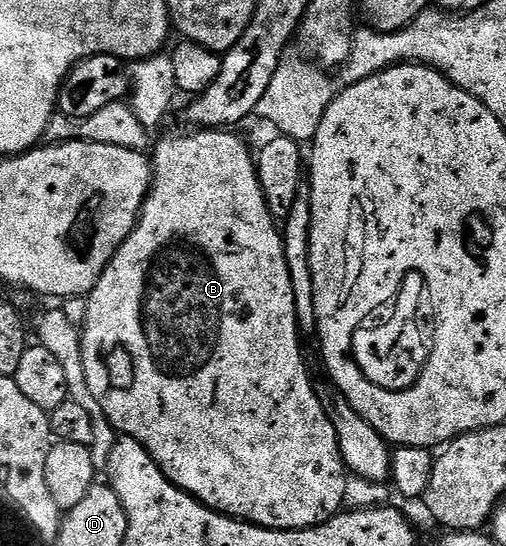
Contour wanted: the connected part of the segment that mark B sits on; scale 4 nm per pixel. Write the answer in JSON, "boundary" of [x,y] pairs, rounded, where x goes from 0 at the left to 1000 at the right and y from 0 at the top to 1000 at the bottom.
{"boundary":[[[395,236],[377,244],[385,245],[322,253],[308,264],[298,289],[298,348],[291,353],[283,386],[275,390],[259,430],[235,449],[219,482],[180,537],[170,540],[172,584],[160,590],[168,696],[176,696],[184,733],[200,740],[200,755],[208,755],[229,789],[277,810],[350,896],[377,905],[401,927],[431,941],[447,941],[451,949],[498,956],[528,971],[609,971],[660,949],[680,932],[678,910],[686,905],[690,863],[678,852],[666,791],[658,791],[658,777],[650,762],[642,762],[642,747],[634,747],[634,733],[623,723],[625,701],[615,700],[607,663],[599,658],[599,634],[591,628],[595,606],[583,577],[579,520],[571,513],[559,432],[516,352],[500,275],[464,242],[447,236]]]}

